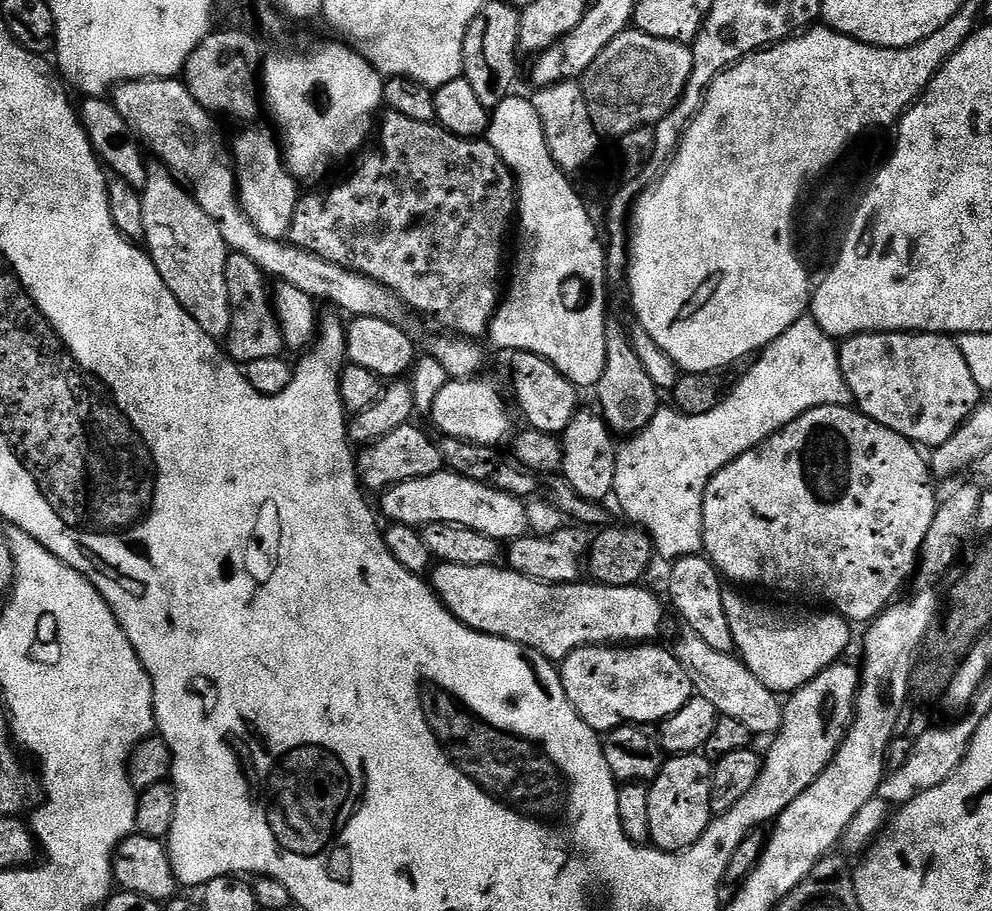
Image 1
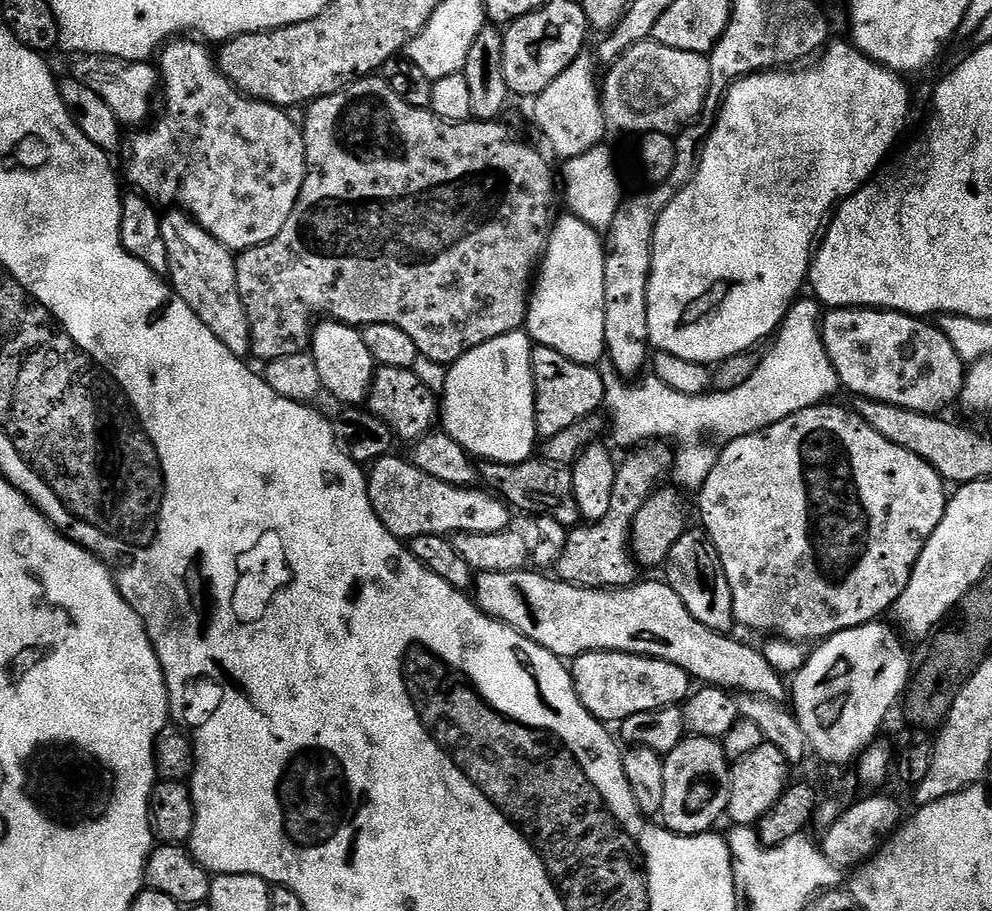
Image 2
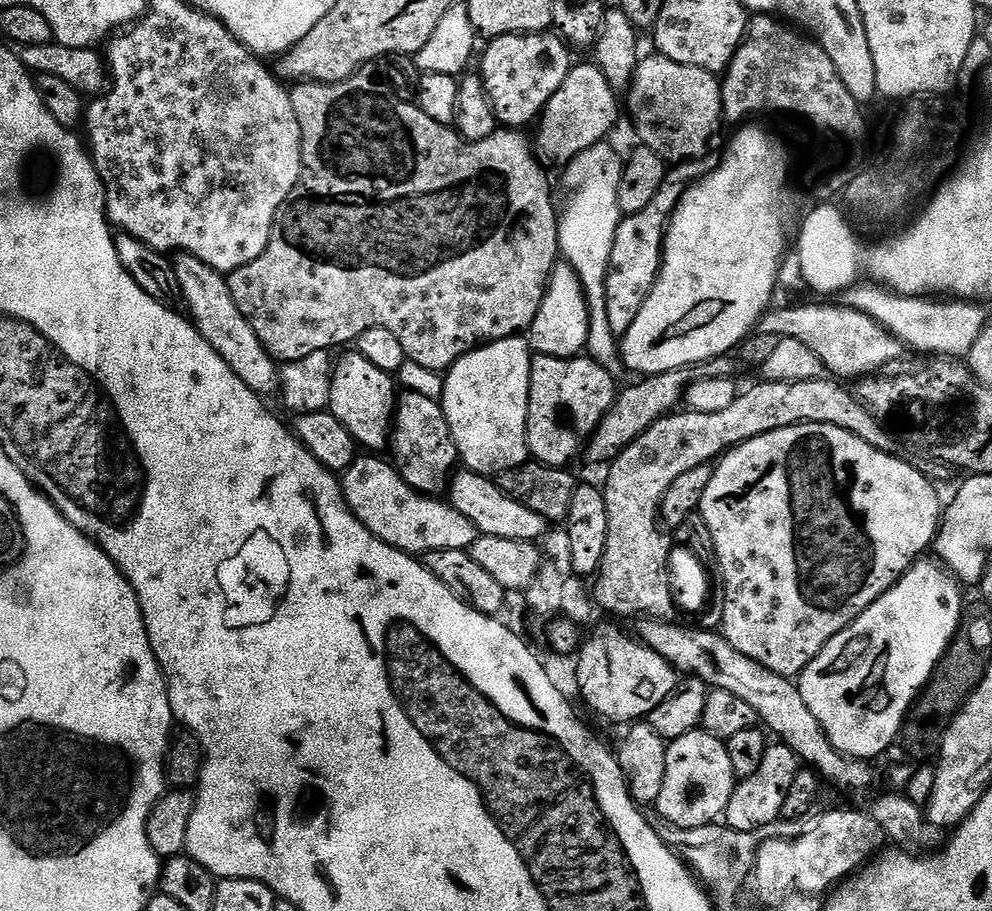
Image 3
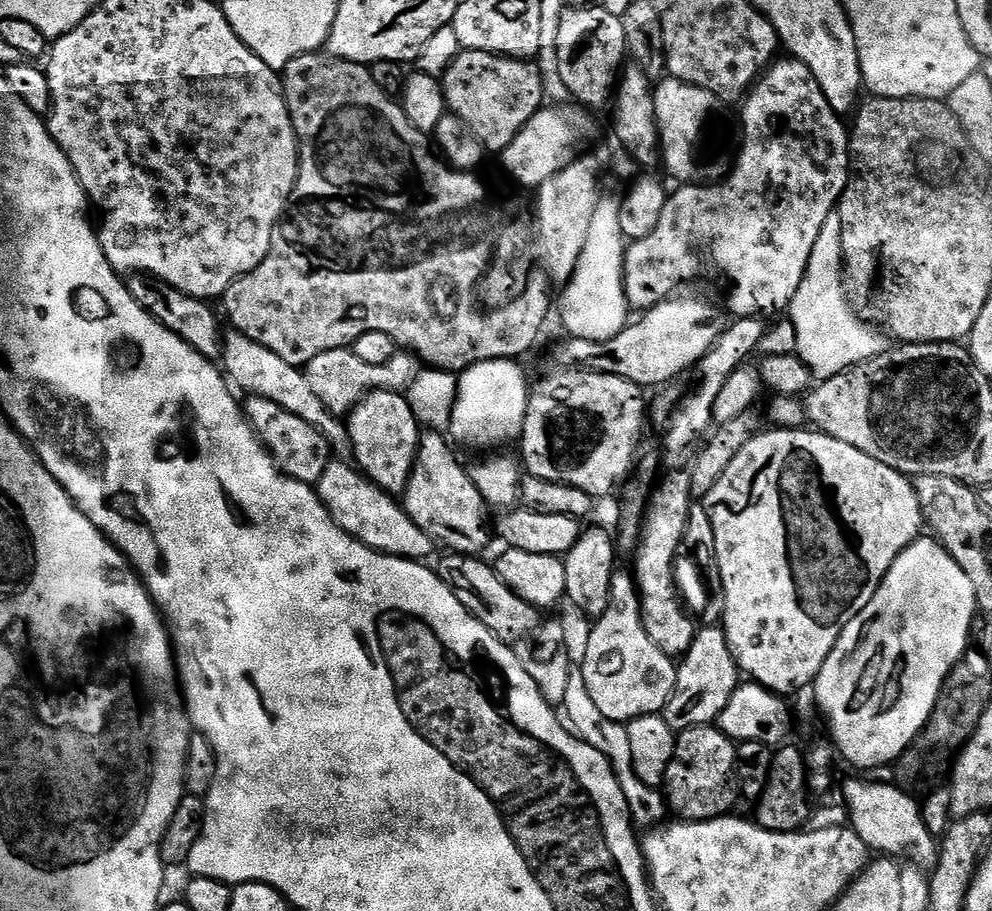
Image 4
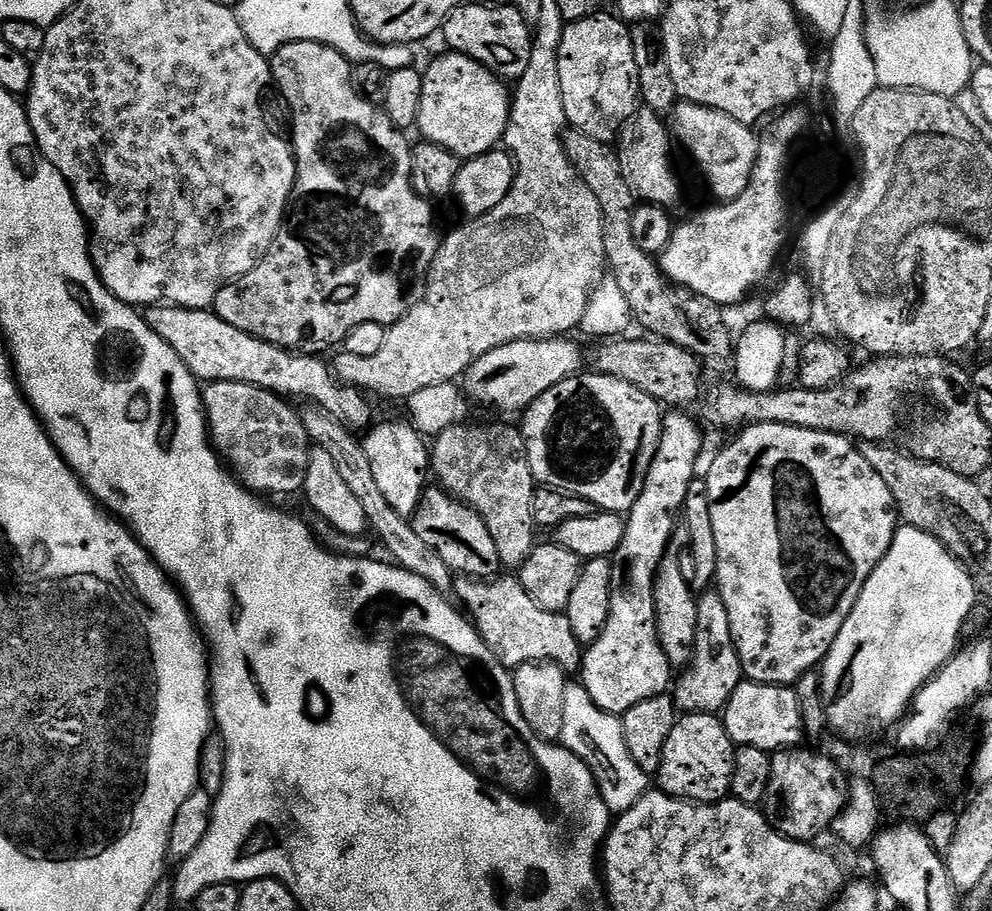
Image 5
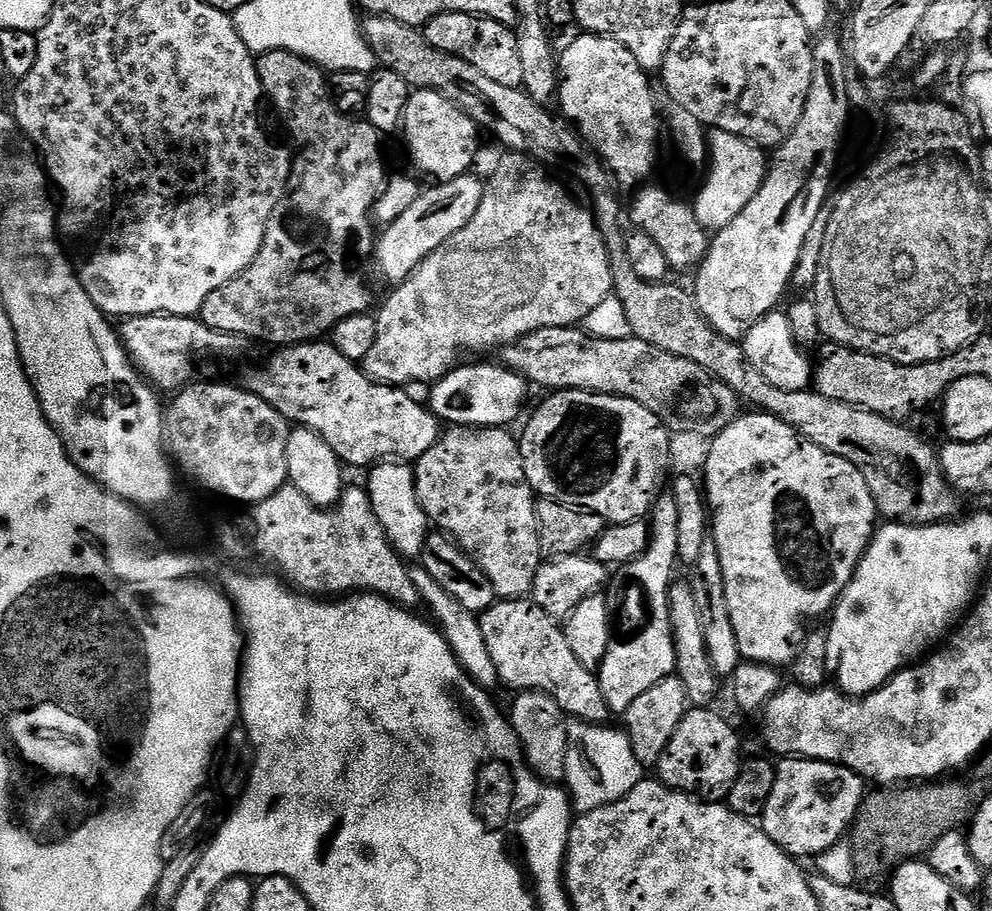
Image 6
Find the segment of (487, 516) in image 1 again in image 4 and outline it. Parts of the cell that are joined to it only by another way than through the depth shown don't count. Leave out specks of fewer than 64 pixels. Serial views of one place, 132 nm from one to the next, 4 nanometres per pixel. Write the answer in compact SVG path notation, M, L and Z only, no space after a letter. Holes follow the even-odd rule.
M329 459L318 485L320 500L330 510L334 522L346 534L362 541L387 556L402 556L406 560L423 561L432 552L434 540L404 512L403 503L393 493L383 492L373 480L357 470L347 459Z

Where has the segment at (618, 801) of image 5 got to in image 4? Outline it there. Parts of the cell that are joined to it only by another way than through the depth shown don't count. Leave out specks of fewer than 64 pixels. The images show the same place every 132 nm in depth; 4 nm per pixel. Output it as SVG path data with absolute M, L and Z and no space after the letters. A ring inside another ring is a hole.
M573 666L570 670L562 712L577 738L594 746L594 750L598 750L610 762L610 766L618 778L618 786L622 786L622 794L626 794L628 816L632 819L633 825L640 830L651 830L665 823L665 793L661 789L646 786L646 782L642 782L642 778L638 778L638 774L634 774L634 762L630 758L630 738L627 727L606 718L606 714L602 714L602 710L598 710L598 706L594 706L594 698L590 698L590 690L586 690L583 667Z

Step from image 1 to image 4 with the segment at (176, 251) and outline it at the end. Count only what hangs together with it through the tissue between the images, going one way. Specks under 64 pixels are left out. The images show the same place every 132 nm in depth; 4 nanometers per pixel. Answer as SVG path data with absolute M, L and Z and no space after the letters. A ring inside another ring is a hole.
M235 330L229 333L229 336L227 333L222 340L222 361L224 360L222 368L227 379L241 393L244 391L248 396L270 398L270 402L278 402L278 406L290 410L290 414L298 414L298 418L310 422L310 426L314 426L324 435L329 449L337 457L351 457L353 450L347 423L341 417L330 414L326 406L322 406L322 401L315 396L304 371L290 362L282 362L282 358L278 358L274 350L266 350L266 346L258 346L258 342L246 338L246 334Z

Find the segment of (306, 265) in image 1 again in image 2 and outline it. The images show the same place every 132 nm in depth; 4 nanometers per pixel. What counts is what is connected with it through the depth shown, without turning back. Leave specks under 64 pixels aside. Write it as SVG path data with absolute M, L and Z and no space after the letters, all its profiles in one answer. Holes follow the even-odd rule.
M79 54L73 55L71 60L70 75L78 82L82 82L82 86L90 86L90 90L94 90L94 94L98 94L98 98L102 98L102 102L106 102L110 110L114 110L121 125L140 126L153 115L152 99L155 96L157 99L162 81L159 71L151 63L123 60L117 56L81 56Z

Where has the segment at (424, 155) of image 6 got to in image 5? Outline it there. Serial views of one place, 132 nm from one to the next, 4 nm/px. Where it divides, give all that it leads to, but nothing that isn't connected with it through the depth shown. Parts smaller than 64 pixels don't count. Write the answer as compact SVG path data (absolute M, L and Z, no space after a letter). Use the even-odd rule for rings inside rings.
M451 50L445 53L445 56L438 57L428 69L423 69L422 102L418 106L416 128L421 132L419 135L423 139L450 150L461 161L473 160L475 156L493 151L503 141L504 131L508 125L508 115L512 109L510 88L505 81L474 58Z

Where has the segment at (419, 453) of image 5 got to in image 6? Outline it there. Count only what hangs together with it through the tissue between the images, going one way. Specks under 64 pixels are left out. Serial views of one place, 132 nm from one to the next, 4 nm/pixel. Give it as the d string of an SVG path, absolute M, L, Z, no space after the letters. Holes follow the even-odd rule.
M381 462L367 473L366 491L370 506L374 506L374 518L382 526L392 549L402 558L419 557L428 540L430 525L428 515L422 510L416 493L416 474L408 462Z

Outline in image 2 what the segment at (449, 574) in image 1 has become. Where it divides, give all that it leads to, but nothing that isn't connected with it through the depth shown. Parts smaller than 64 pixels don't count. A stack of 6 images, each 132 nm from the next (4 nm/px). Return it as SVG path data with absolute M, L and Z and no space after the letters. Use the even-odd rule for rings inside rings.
M521 570L506 574L481 572L474 580L474 603L490 619L510 626L518 634L530 638L530 642L561 658L584 656L587 652L628 652L631 656L649 656L652 660L670 662L686 670L693 681L700 680L696 682L703 682L708 686L745 696L760 696L764 700L780 702L785 699L785 677L776 672L770 662L766 662L759 647L751 648L740 640L731 640L731 635L702 626L702 622L698 622L694 614L686 610L686 602L682 602L682 598L678 598L675 590L663 579L643 580L629 584L627 588L583 588L553 578L540 570Z

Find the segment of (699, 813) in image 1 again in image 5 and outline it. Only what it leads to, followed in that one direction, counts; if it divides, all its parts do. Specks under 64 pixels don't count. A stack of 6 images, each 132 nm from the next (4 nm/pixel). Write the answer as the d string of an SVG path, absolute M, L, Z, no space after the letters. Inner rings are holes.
M706 712L681 715L676 721L674 730L670 730L670 738L666 738L666 746L662 746L662 762L658 773L659 791L694 804L717 804L732 791L736 750L737 745L728 737L728 731L724 729L724 721L719 715Z

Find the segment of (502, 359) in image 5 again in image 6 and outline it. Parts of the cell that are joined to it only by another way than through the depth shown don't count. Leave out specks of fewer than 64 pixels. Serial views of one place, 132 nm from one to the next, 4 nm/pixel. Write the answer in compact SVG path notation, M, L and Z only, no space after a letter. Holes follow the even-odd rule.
M499 362L463 364L431 385L427 407L431 408L437 420L462 428L503 428L511 425L511 420L519 418L520 403L527 398L530 390L530 384L524 377Z

